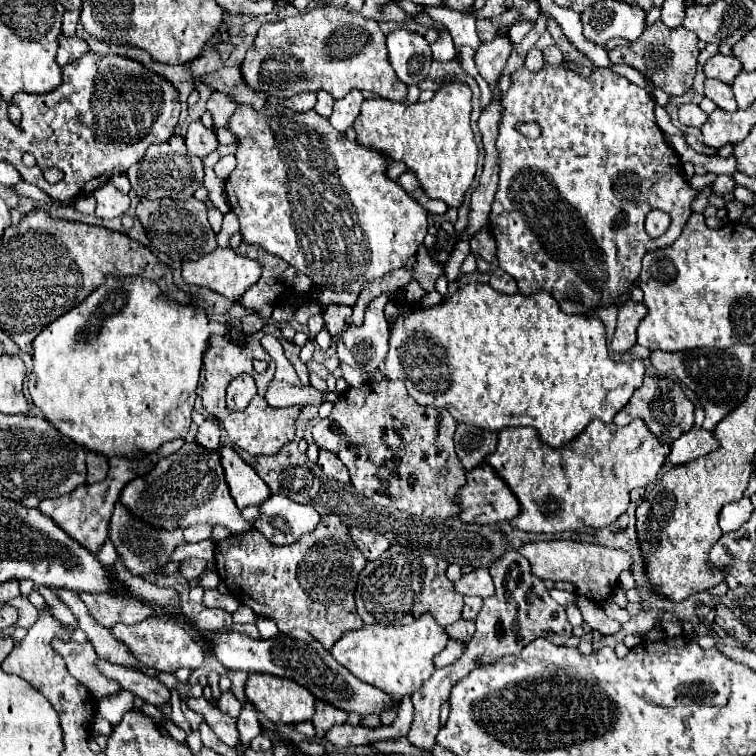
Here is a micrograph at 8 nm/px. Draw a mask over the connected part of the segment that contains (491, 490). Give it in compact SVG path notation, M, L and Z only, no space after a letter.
M484 463L466 473L466 483L458 491L458 505L460 505L458 519L464 523L478 523L478 525L510 521L520 511L520 505L516 497L512 497L508 485L504 485L504 481L500 481L500 477L496 477L496 473L492 473L492 469L488 469L488 465Z

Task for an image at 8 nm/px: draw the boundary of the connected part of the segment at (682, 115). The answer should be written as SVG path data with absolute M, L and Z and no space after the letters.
M684 103L678 107L678 119L682 125L692 125L692 127L702 127L708 115L694 103Z

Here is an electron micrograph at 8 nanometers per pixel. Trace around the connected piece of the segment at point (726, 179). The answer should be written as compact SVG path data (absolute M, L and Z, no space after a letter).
M718 175L718 177L712 181L712 191L714 191L718 197L722 197L722 195L726 195L726 193L732 193L734 187L736 187L736 183L734 183L734 179L732 179L730 175Z

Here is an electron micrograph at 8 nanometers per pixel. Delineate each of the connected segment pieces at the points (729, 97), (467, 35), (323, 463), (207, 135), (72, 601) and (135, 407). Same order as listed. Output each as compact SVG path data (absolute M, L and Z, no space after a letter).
M706 79L704 81L704 95L708 99L712 99L718 109L724 109L728 113L734 113L738 109L736 107L736 101L734 101L734 95L732 95L732 87L730 85L724 85L722 81Z
M424 7L426 13L444 23L454 39L454 46L456 50L455 60L461 63L460 47L462 45L470 45L474 47L476 43L480 43L478 35L476 35L476 17L474 15L466 15L466 13L460 13L460 11L454 11L454 9L448 9L448 7Z
M320 449L318 467L322 469L324 475L328 475L328 477L332 477L332 479L338 479L338 481L342 481L342 483L348 483L348 481L350 481L348 469L344 469L344 463L342 463L334 453L328 453L328 451Z
M200 121L190 123L188 133L186 133L186 147L188 147L188 153L206 157L208 153L212 153L218 147L214 129L206 129Z
M56 587L54 593L68 605L68 609L74 613L74 617L78 619L78 627L88 635L88 641L94 645L96 653L100 659L104 661L110 661L114 665L122 665L122 667L130 667L130 669L136 669L152 679L158 679L160 671L154 669L154 667L148 667L144 663L140 663L126 645L118 643L110 629L106 629L104 625L100 625L92 615L90 611L86 609L86 605L80 601L78 593L76 591L70 591L70 589L64 589L64 587Z
M108 277L108 281L90 293L90 297L86 297L78 307L74 307L72 311L68 311L66 315L58 317L56 321L52 321L34 341L32 341L32 373L28 375L28 391L32 397L32 403L42 411L44 419L56 427L60 433L68 435L76 445L86 447L88 451L100 453L106 459L110 457L126 457L126 459L140 459L144 455L156 453L160 445L172 441L172 439L184 439L190 423L192 423L192 407L194 407L194 399L196 399L196 385L200 379L200 369L202 369L202 353L208 347L208 339L212 335L230 335L231 340L237 340L241 332L241 320L231 319L224 324L212 323L206 313L202 309L190 307L190 305L178 305L176 301L172 301L170 297L162 295L162 291L156 287L156 283L152 281L142 281L142 277L128 277L128 279L116 279L116 277Z

